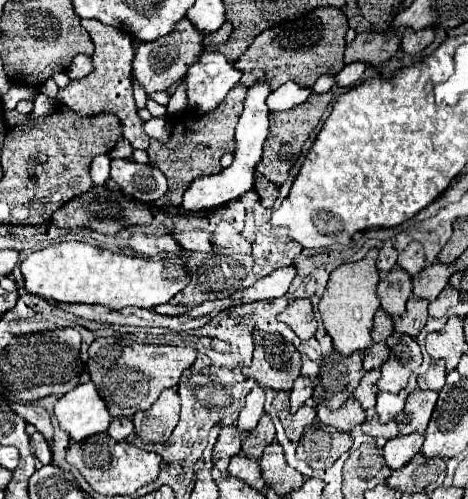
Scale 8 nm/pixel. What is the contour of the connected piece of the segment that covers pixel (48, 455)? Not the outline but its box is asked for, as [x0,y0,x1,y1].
[30,431,52,465]

